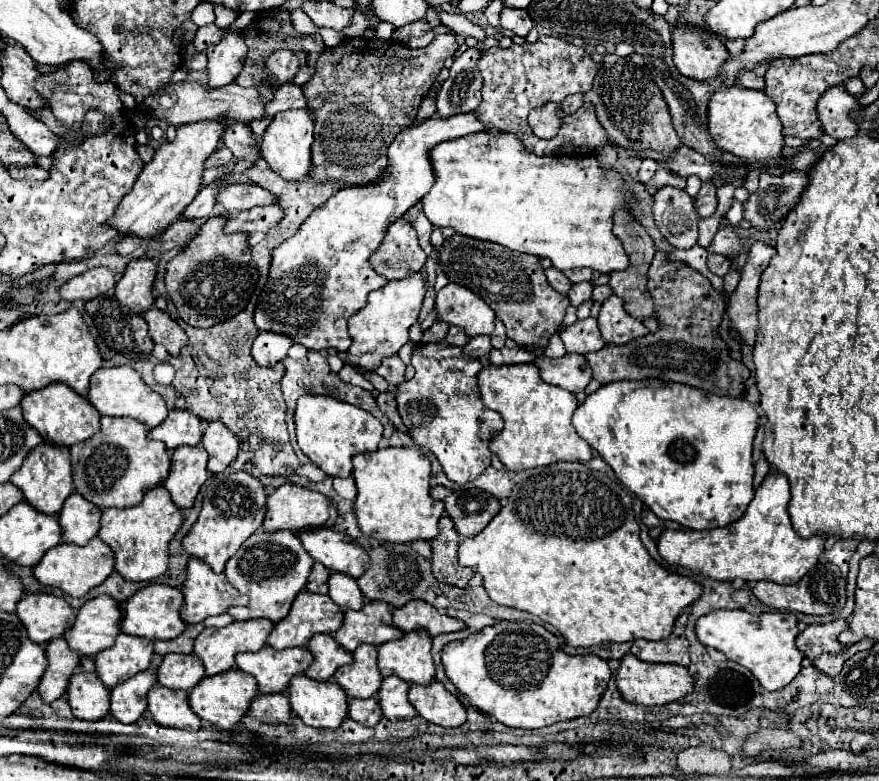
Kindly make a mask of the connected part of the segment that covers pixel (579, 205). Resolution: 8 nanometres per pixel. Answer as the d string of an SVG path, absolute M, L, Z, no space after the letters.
M480 131L464 139L436 145L430 151L430 157L436 171L436 183L432 191L424 195L422 205L432 225L450 225L456 233L474 239L494 241L518 253L548 257L560 271L590 267L602 275L608 275L612 271L628 269L628 255L620 239L612 233L614 213L618 209L626 209L634 215L634 207L640 201L624 181L622 173L600 167L594 155L568 157L568 161L560 157L538 157L526 151L516 135L508 135L506 131Z

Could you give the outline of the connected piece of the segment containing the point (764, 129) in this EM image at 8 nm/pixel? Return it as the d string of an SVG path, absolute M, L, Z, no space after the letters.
M738 85L716 89L708 103L708 131L720 149L748 161L778 159L782 155L782 123L776 115L774 101L764 91L742 89Z

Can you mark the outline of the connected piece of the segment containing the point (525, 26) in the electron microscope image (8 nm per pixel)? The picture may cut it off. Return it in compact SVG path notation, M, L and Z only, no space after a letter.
M504 7L500 13L500 25L502 29L508 29L520 37L526 37L528 31L534 27L526 9L508 9L508 7Z

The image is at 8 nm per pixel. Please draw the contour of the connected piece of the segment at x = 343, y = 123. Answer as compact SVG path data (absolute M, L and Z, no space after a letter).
M442 33L436 35L434 41L424 49L408 49L402 43L388 39L344 39L342 45L332 47L330 51L324 51L318 59L318 67L314 77L304 85L304 93L308 99L308 109L314 111L314 145L312 145L312 173L310 177L314 181L340 181L342 185L362 185L376 181L382 173L382 169L388 165L386 161L386 149L394 141L394 137L412 123L416 117L416 111L420 107L420 101L426 97L426 91L438 77L440 69L444 67L444 61L454 55L458 49L456 35Z

